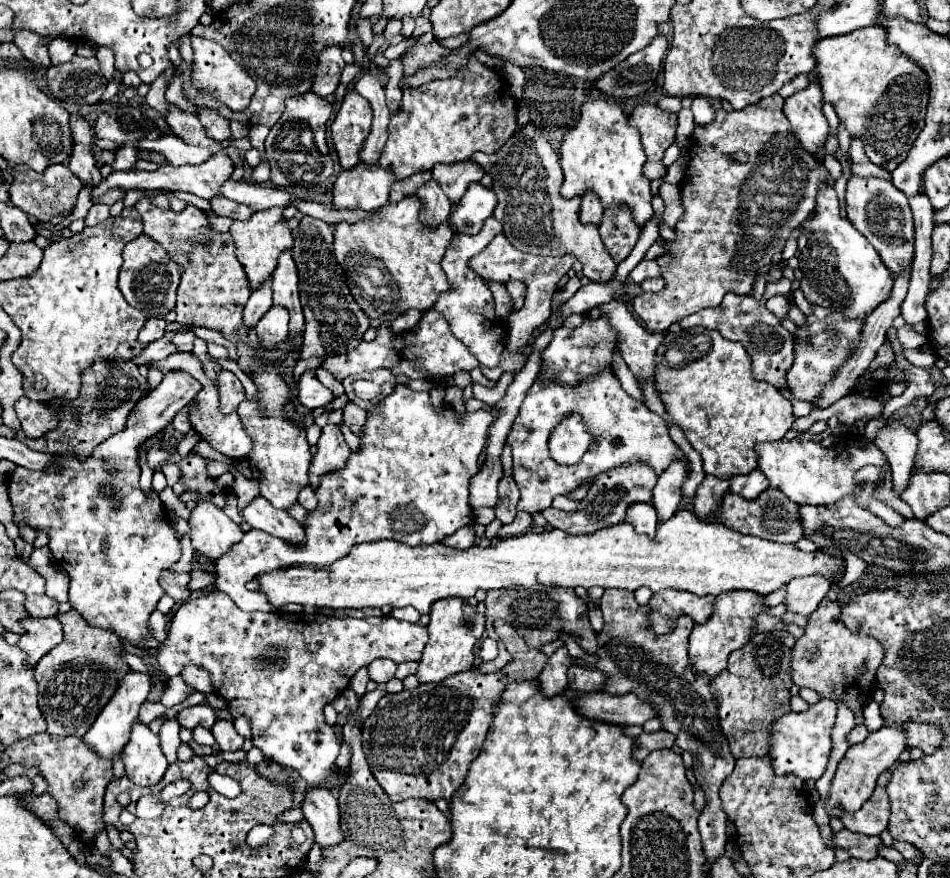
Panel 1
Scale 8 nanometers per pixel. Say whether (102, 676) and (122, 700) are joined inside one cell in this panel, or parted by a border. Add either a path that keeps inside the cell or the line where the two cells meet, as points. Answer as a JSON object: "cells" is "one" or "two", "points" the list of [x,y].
{"cells":"two","points":[[81,738],[96,721],[104,706],[108,705],[112,696],[116,693],[120,682],[123,681],[124,676],[131,671]]}

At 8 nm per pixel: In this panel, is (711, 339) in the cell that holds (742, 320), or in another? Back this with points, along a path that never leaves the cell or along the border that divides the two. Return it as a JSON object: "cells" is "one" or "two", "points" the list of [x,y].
{"cells":"two","points":[[682,330],[703,326],[719,330],[720,334],[728,340],[741,342],[752,359],[754,378],[769,382],[772,386],[779,389]]}

